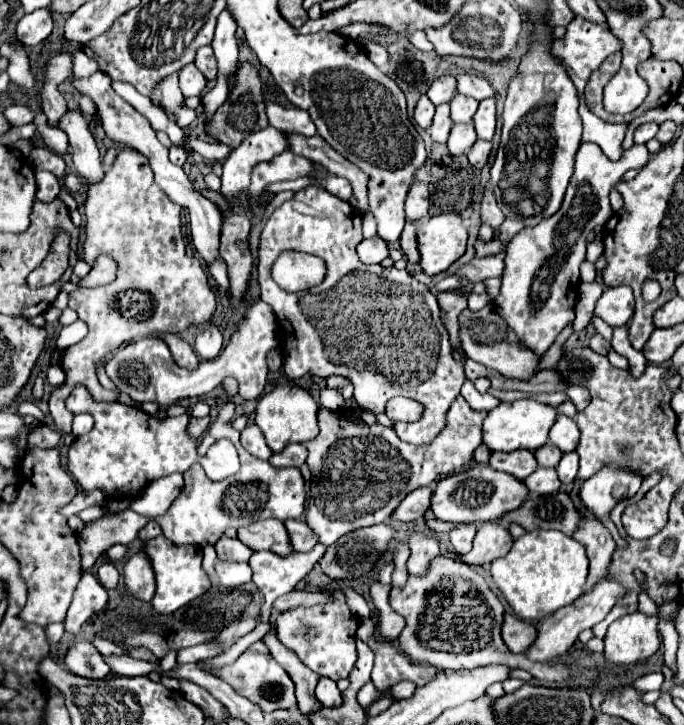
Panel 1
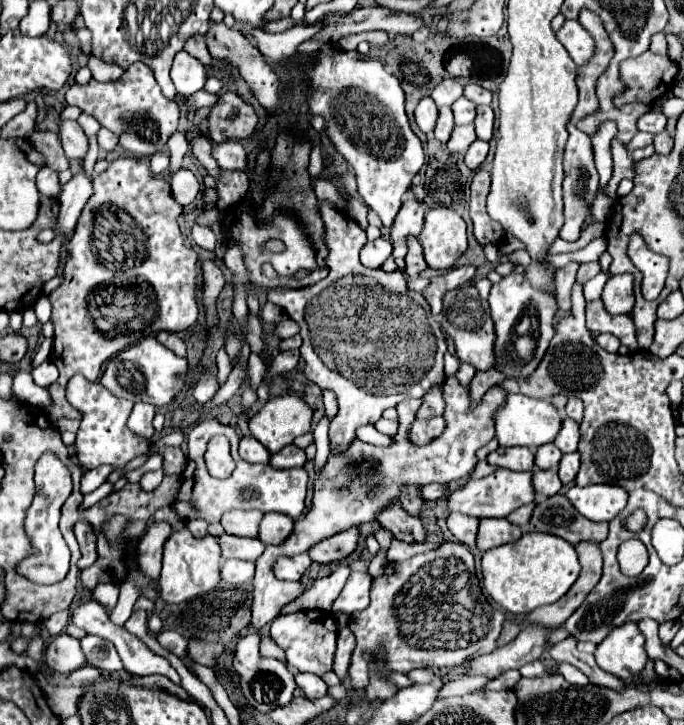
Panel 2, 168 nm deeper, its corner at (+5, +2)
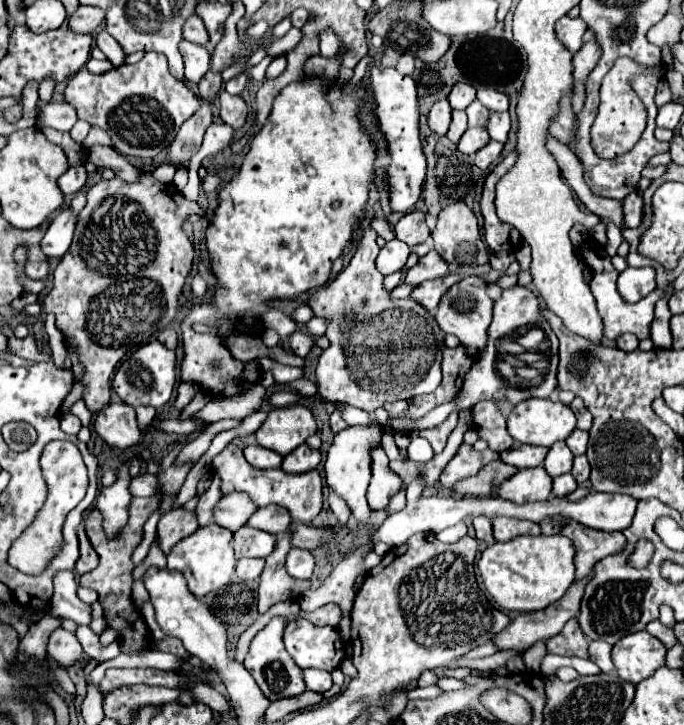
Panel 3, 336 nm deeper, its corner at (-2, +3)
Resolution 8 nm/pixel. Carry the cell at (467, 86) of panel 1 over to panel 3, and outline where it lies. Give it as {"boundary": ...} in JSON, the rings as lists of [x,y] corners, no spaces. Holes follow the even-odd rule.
{"boundary":[[[480,87],[478,89],[478,101],[486,105],[490,111],[508,111],[510,99],[508,95],[492,89],[492,87]]]}

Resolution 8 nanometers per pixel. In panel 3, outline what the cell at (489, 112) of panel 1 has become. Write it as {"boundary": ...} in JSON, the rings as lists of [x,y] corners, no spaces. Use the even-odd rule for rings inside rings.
{"boundary":[[[492,113],[488,121],[488,133],[494,141],[506,143],[510,133],[510,115],[508,113]]]}

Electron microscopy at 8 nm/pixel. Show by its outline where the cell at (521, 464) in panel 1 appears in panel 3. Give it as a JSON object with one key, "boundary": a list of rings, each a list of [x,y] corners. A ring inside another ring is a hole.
{"boundary":[[[514,443],[510,449],[500,453],[500,459],[504,463],[510,463],[518,469],[522,467],[538,467],[544,463],[548,449],[546,447],[536,447],[536,445],[522,445],[522,443]]]}

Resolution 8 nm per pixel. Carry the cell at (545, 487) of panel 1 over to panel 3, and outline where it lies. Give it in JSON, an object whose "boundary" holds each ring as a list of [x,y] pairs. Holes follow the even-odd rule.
{"boundary":[[[566,473],[566,475],[554,477],[554,489],[552,489],[552,493],[558,495],[558,497],[566,497],[566,495],[570,495],[576,487],[578,487],[578,483],[574,481],[574,477],[572,477],[570,473]]]}

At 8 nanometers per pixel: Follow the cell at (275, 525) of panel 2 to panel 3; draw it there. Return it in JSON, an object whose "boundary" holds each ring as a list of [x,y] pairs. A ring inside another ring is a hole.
{"boundary":[[[266,505],[256,509],[256,513],[250,517],[246,525],[274,535],[282,535],[290,529],[290,523],[292,523],[292,517],[290,513],[286,513],[286,509],[282,509],[280,505]]]}

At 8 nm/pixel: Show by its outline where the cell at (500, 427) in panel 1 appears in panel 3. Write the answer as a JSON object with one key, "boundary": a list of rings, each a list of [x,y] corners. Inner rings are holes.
{"boundary":[[[526,399],[508,415],[508,433],[528,445],[550,447],[556,441],[564,441],[574,427],[574,411],[552,399]]]}

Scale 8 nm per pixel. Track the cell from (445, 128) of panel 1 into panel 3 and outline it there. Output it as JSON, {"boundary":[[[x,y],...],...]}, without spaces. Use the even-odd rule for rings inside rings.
{"boundary":[[[452,111],[452,125],[450,125],[450,131],[448,131],[446,137],[452,143],[458,143],[466,129],[468,129],[468,125],[466,125],[466,113],[464,111]]]}

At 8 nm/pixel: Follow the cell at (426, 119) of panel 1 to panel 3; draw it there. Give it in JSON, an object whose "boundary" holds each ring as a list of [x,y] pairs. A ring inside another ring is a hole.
{"boundary":[[[446,99],[438,101],[430,115],[428,115],[428,125],[430,129],[436,133],[436,135],[446,135],[448,133],[448,127],[450,127],[450,113],[452,113],[452,107]]]}

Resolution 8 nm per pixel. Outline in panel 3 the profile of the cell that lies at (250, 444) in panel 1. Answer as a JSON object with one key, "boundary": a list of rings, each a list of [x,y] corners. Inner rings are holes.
{"boundary":[[[260,445],[246,447],[244,449],[244,457],[246,457],[246,461],[252,467],[258,467],[258,469],[272,469],[272,467],[280,467],[282,465],[282,455],[270,451],[270,449],[264,449]]]}

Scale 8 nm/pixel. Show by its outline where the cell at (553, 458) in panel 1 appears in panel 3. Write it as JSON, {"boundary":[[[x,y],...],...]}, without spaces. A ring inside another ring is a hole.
{"boundary":[[[554,443],[548,451],[548,457],[544,459],[544,467],[550,477],[558,477],[558,475],[570,473],[572,459],[574,459],[574,455],[566,443]]]}

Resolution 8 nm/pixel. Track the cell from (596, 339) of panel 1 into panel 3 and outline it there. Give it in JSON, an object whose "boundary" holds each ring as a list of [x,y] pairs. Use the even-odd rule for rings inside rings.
{"boundary":[[[626,333],[626,335],[622,335],[622,337],[618,337],[618,341],[616,341],[616,345],[618,345],[618,349],[622,349],[622,351],[634,351],[634,349],[638,349],[638,337],[634,337],[632,333]]]}

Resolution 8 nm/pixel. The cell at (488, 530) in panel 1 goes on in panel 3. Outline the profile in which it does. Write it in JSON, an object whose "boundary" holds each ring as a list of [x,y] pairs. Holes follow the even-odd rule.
{"boundary":[[[496,517],[492,521],[494,527],[494,539],[496,541],[508,541],[518,535],[540,535],[538,523],[530,523],[526,519],[514,519],[514,517]]]}

